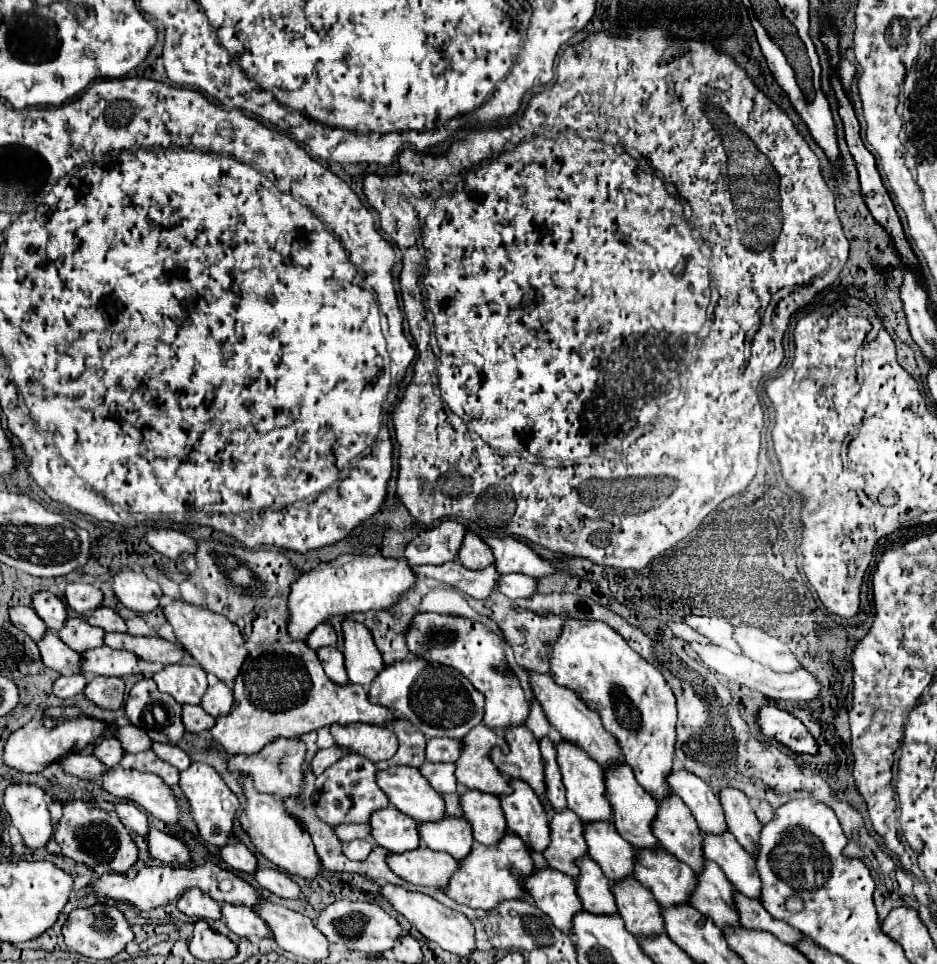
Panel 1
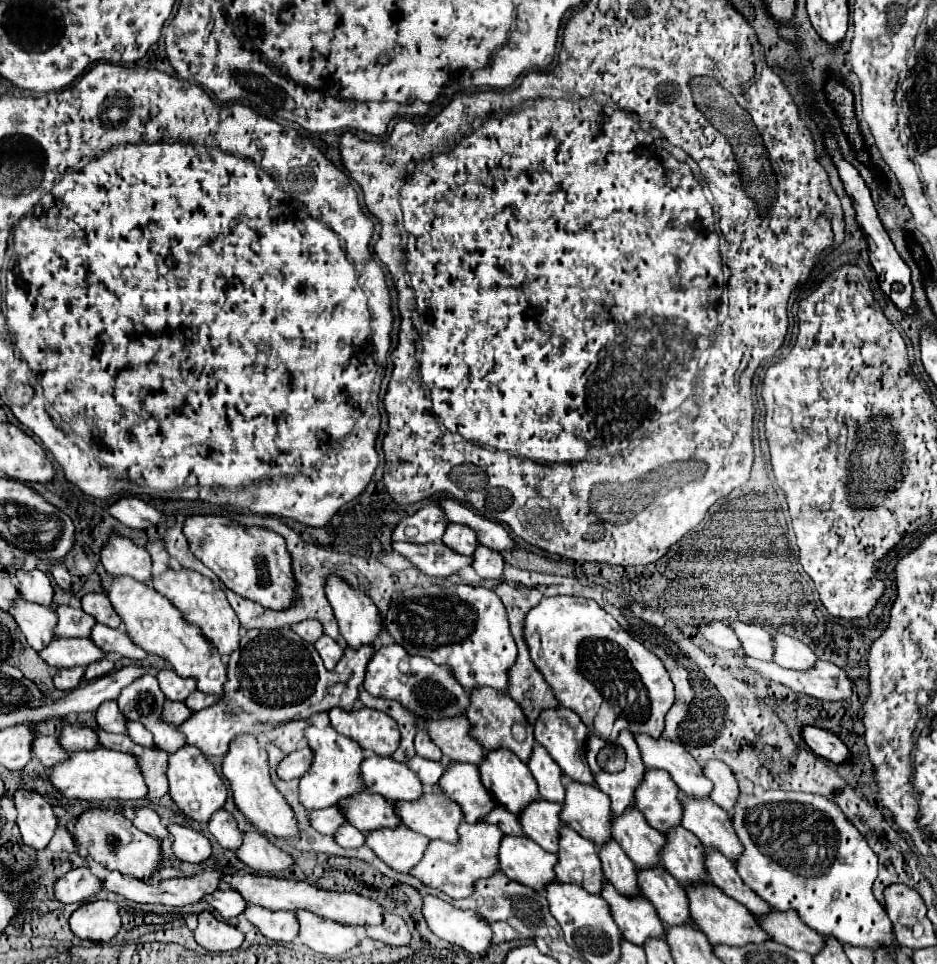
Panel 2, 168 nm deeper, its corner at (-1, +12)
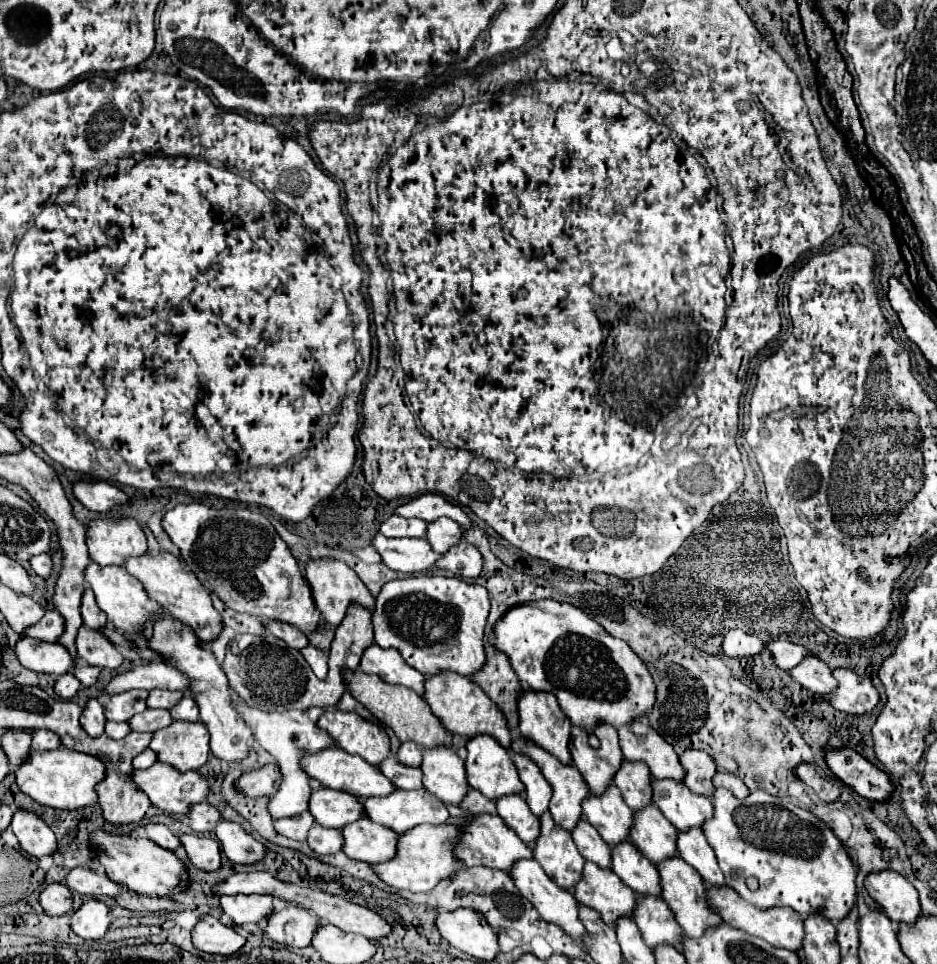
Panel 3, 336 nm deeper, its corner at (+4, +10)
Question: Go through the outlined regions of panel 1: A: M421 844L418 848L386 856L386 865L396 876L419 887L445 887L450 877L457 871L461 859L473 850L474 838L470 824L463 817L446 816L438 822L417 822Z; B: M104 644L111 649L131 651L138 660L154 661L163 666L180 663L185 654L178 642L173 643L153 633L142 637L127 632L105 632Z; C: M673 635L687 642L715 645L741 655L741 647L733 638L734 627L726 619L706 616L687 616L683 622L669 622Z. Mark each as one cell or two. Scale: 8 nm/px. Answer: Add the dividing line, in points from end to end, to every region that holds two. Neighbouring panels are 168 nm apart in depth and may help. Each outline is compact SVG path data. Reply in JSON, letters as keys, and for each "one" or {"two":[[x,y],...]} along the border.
{"A":{"two":[[421,844],[434,850],[443,850],[459,861]]},"B":"one","C":{"two":[[684,621],[701,634],[707,636],[715,644]]}}

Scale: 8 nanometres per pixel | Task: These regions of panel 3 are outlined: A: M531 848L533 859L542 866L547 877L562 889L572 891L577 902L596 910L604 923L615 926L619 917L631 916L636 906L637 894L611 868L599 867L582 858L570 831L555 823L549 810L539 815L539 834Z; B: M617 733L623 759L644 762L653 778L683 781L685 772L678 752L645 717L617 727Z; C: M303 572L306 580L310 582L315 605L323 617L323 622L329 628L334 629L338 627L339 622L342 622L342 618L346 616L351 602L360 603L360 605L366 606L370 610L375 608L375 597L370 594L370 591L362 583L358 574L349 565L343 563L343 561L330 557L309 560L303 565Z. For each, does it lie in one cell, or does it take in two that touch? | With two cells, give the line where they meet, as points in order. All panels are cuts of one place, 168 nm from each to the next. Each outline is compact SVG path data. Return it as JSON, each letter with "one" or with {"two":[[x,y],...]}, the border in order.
{"A":{"two":[[585,860],[581,876],[572,887],[572,890]]},"B":"one","C":"one"}

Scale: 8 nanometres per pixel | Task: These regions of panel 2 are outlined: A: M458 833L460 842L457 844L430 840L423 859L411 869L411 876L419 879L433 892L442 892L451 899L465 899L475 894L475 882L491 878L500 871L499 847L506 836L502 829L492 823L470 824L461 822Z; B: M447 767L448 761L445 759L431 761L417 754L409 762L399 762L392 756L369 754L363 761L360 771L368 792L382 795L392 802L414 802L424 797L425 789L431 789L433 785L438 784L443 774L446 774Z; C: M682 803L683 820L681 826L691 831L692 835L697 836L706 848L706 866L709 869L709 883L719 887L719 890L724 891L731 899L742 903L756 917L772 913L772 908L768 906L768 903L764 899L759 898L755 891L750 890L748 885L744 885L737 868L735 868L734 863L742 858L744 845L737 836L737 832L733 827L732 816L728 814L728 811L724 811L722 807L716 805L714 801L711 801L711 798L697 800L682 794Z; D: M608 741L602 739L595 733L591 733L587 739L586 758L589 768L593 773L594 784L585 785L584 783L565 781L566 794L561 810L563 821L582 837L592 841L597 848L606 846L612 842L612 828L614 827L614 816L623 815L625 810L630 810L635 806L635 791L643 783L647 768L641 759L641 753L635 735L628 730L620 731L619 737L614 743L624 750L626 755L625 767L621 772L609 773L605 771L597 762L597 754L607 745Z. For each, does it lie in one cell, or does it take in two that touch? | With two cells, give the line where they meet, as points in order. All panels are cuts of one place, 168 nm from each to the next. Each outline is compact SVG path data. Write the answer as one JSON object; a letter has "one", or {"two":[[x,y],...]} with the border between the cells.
{"A":"one","B":{"two":[[407,762],[406,764],[416,774],[419,782],[425,788]]},"C":{"two":[[706,850],[716,849],[733,863]]},"D":{"two":[[594,784],[607,795],[610,811],[614,815]]}}

